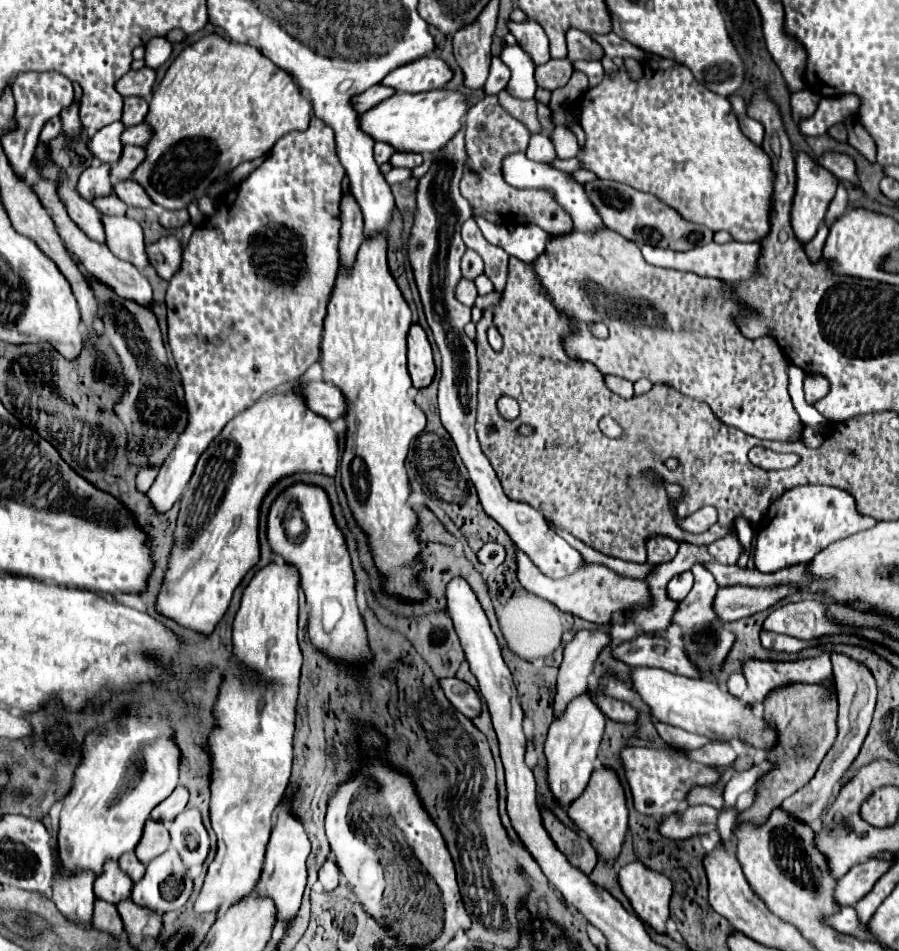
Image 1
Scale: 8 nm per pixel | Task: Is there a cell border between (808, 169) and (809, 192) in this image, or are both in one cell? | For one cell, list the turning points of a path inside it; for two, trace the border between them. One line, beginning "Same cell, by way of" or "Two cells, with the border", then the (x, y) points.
Same cell, by way of (809, 177)

